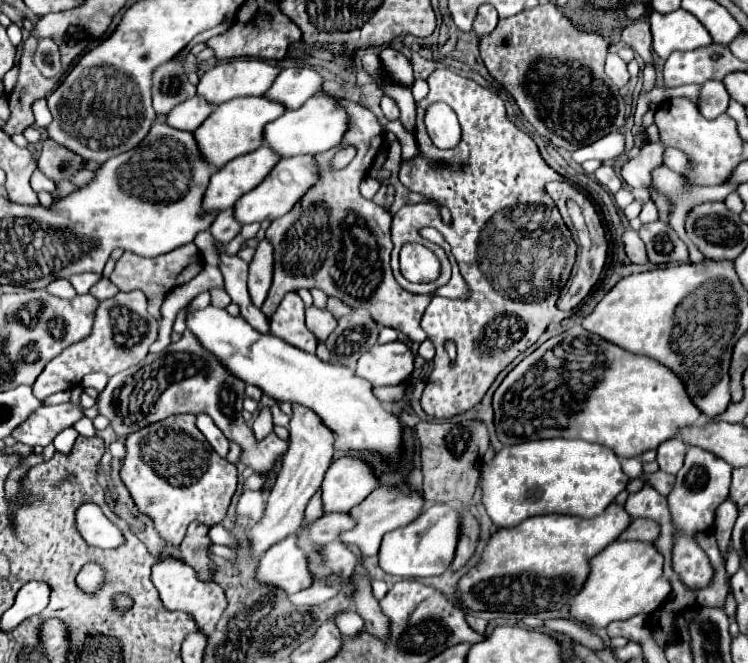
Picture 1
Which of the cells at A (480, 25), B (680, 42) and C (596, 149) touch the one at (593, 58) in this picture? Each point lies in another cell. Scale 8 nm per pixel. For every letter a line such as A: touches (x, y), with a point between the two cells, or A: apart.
A: touches (491, 31)
B: apart
C: touches (595, 141)

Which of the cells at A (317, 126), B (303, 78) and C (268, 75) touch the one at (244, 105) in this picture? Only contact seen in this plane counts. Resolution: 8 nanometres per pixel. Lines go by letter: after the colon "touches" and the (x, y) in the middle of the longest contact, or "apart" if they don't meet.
A: touches (267, 123)
B: touches (275, 102)
C: touches (238, 97)

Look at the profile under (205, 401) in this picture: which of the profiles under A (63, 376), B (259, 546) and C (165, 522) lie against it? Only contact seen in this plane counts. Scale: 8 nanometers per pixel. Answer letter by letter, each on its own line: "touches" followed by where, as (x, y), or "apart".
A: touches (130, 366)
B: touches (272, 484)
C: touches (159, 421)

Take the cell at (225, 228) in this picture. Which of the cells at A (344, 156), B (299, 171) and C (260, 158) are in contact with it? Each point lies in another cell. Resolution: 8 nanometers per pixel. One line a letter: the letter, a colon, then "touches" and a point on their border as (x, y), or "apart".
A: apart
B: touches (234, 217)
C: touches (223, 210)

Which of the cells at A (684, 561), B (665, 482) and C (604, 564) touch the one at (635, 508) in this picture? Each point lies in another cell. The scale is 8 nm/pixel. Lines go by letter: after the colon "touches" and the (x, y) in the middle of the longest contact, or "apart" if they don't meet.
A: touches (671, 524)
B: touches (655, 489)
C: touches (657, 550)

